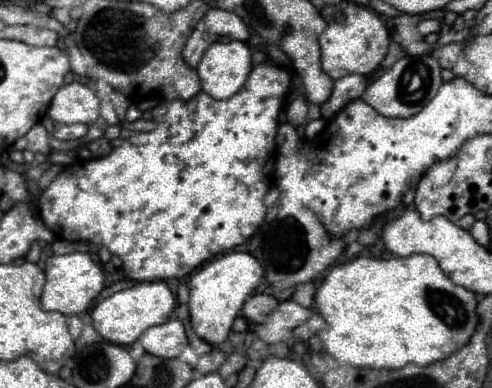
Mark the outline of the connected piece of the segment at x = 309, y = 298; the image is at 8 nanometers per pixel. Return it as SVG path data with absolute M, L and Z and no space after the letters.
M307 282L307 284L299 284L291 296L293 302L305 306L305 308L313 308L313 296L315 296L315 284Z

